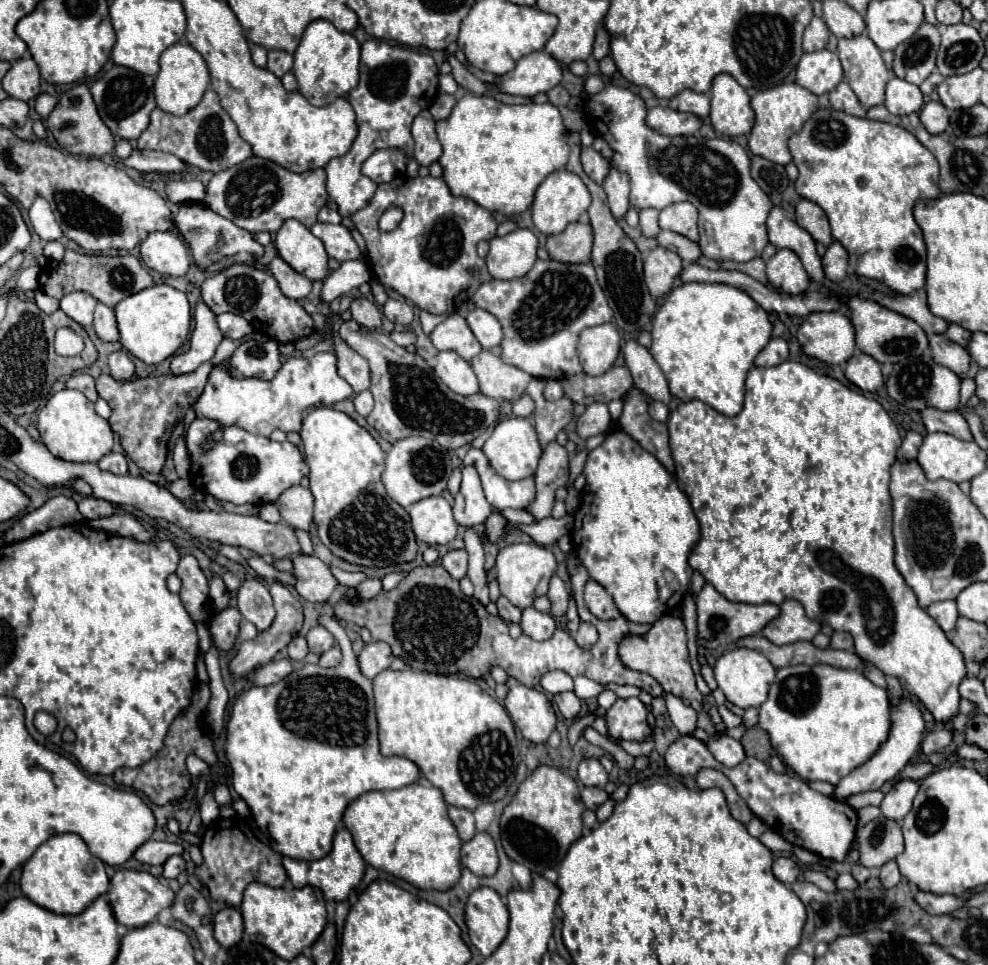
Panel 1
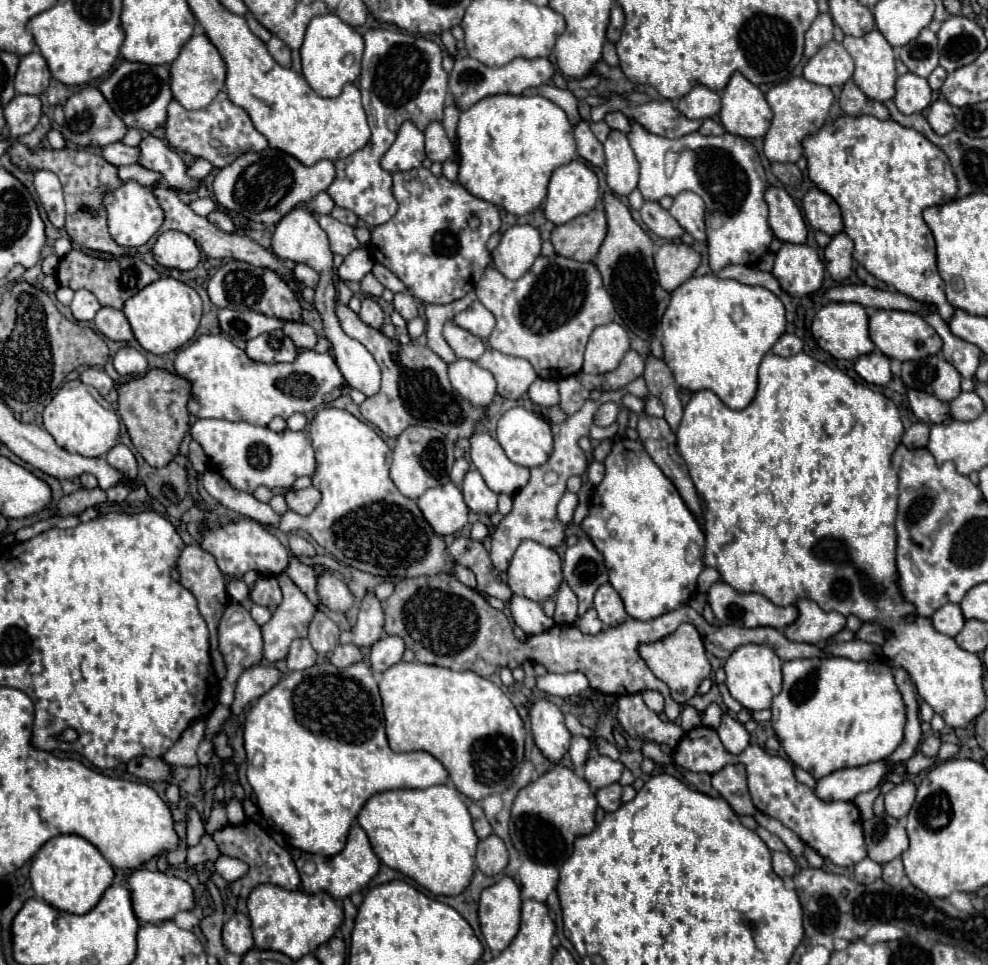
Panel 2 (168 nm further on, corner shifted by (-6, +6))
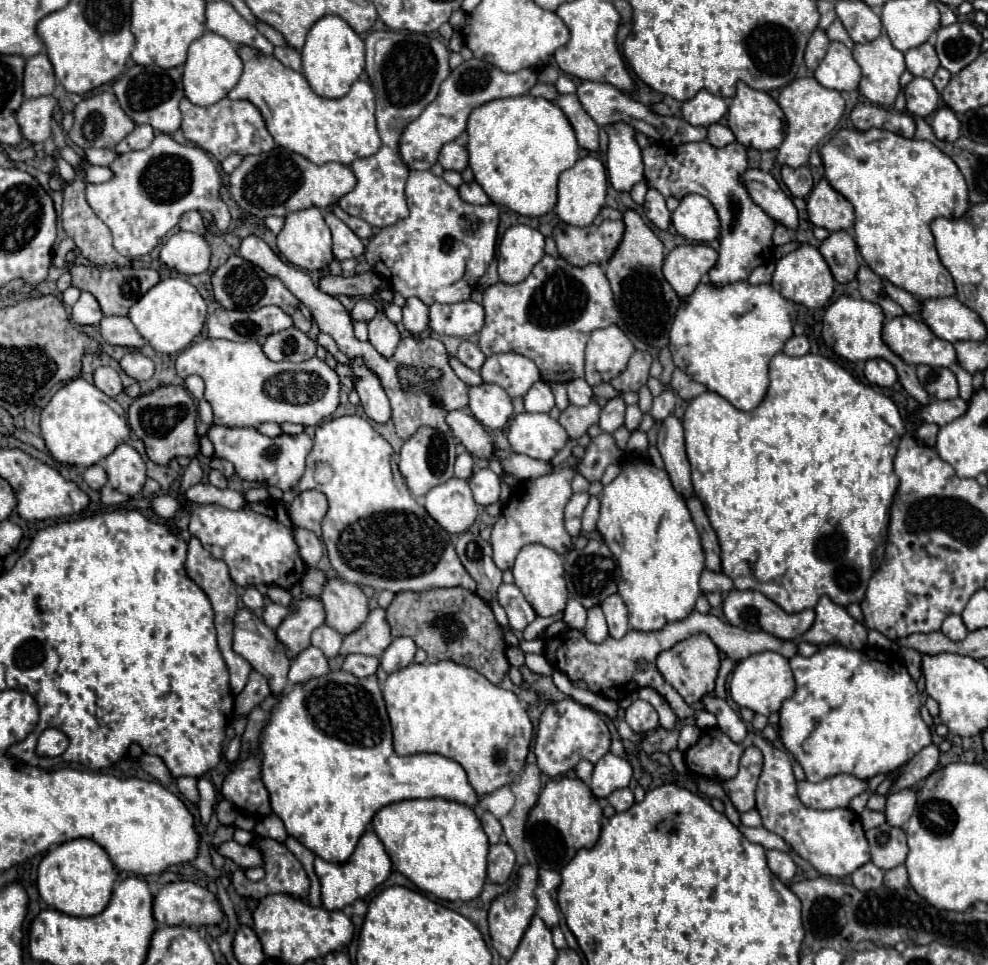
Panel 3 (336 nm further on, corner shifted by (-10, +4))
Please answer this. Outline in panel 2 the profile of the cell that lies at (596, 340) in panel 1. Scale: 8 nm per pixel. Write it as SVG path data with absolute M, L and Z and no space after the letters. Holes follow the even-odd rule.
M616 322L598 326L588 340L582 372L606 374L618 366L622 356L630 349L628 331Z

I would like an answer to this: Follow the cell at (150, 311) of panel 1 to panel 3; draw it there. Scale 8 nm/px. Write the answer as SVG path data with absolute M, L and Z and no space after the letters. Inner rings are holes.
M166 278L150 288L132 308L128 318L142 334L142 338L162 354L178 354L186 350L192 340L200 334L206 322L206 300L200 292L182 278Z

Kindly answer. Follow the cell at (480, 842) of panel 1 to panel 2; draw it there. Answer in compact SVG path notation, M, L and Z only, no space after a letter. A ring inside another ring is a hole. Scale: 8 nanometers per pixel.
M490 834L488 838L482 838L478 842L478 850L476 850L476 866L492 876L492 874L498 874L506 868L508 864L508 852L506 852L506 846L502 842L500 836L496 834Z

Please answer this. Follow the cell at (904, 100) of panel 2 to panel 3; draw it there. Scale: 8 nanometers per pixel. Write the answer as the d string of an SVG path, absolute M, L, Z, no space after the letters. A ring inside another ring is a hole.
M914 78L904 88L904 94L906 94L906 110L922 118L932 114L940 100L940 94L936 92L934 84L928 78Z

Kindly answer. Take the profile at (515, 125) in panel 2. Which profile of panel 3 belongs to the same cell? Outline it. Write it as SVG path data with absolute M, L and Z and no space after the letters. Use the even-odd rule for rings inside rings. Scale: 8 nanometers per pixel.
M530 94L492 100L472 110L466 132L468 132L470 168L474 172L476 182L482 186L482 190L494 204L506 206L522 216L544 216L556 206L558 176L576 164L578 144L574 130L570 128L570 122L566 120L566 116L562 116L562 110L554 102L534 98Z

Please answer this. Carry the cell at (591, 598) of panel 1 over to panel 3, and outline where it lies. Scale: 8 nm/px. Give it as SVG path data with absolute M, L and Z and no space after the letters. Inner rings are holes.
M612 594L600 606L602 606L604 614L606 614L610 636L612 638L622 638L630 630L630 626L628 626L628 612L626 612L624 600L618 594Z

